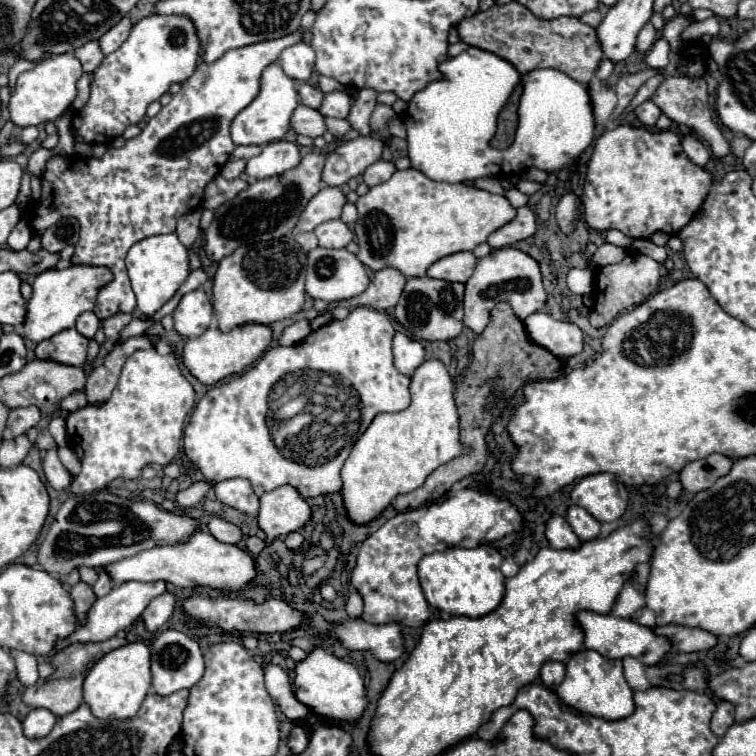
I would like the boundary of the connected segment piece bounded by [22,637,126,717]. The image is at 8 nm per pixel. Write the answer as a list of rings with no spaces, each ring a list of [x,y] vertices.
[[[112,637],[108,641],[102,641],[102,643],[74,643],[62,651],[58,651],[54,655],[54,673],[48,677],[48,679],[38,679],[36,685],[32,687],[26,687],[24,695],[22,695],[22,701],[30,707],[30,709],[48,709],[52,711],[56,717],[64,717],[72,711],[76,711],[82,703],[82,683],[90,671],[90,667],[94,663],[98,663],[106,653],[110,653],[112,649],[118,649],[126,645],[126,639],[120,639],[120,637]]]

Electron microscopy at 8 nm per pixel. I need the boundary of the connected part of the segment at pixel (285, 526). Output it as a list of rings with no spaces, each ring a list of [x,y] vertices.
[[[292,485],[276,487],[260,497],[258,525],[268,539],[302,529],[310,515],[310,505]]]

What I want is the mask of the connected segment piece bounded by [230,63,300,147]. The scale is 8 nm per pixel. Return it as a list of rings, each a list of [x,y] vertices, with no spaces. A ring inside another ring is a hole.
[[[278,63],[268,65],[262,71],[262,79],[260,79],[260,93],[256,95],[256,99],[242,109],[232,125],[230,125],[230,137],[234,141],[234,145],[268,145],[272,141],[278,141],[286,135],[286,131],[290,129],[290,117],[298,105],[298,91],[296,91],[296,81],[286,77],[286,73],[282,73],[282,67]]]

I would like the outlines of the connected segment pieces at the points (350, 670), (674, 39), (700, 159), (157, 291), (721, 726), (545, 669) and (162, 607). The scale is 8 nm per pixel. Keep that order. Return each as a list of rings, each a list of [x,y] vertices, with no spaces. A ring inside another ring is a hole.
[[[322,647],[314,649],[304,661],[296,665],[296,675],[292,685],[298,701],[302,701],[304,705],[310,705],[310,709],[314,709],[318,715],[328,715],[328,719],[334,719],[334,721],[358,723],[364,709],[368,707],[368,695],[358,669],[334,657],[330,651]]]
[[[676,15],[672,17],[670,21],[666,21],[664,29],[662,29],[662,37],[670,43],[670,49],[672,51],[678,51],[680,47],[680,33],[690,25],[692,21],[688,17],[682,17],[682,15]]]
[[[688,135],[682,139],[682,147],[684,147],[684,153],[688,155],[688,159],[700,167],[706,165],[706,161],[710,159],[710,153],[708,149],[704,147],[704,143],[700,139],[696,139],[694,135]]]
[[[176,233],[154,235],[134,243],[126,255],[126,269],[132,281],[132,291],[136,295],[136,309],[144,317],[152,317],[186,281],[188,269],[188,249],[178,241]]]
[[[722,701],[718,703],[718,709],[712,715],[712,725],[710,725],[712,733],[722,737],[730,725],[734,725],[734,705],[730,705],[728,701]]]
[[[548,661],[540,669],[540,679],[548,689],[556,689],[564,681],[564,663],[558,661]]]
[[[164,593],[164,595],[152,599],[142,613],[142,621],[146,625],[146,631],[150,631],[150,633],[160,631],[168,623],[174,607],[176,607],[176,597],[172,593]]]

